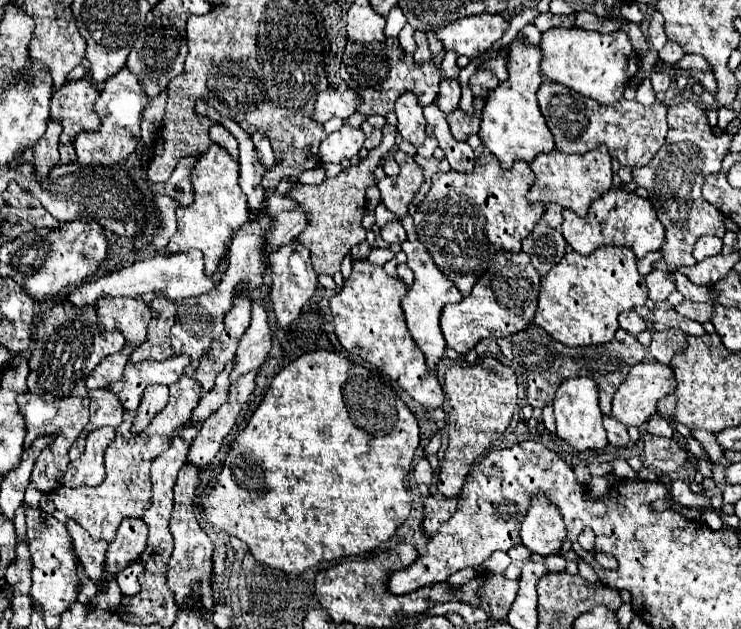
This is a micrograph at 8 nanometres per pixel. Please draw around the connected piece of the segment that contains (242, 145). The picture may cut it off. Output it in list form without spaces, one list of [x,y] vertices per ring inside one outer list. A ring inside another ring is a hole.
[[[199,101],[197,109],[199,115],[205,115],[209,119],[215,119],[217,123],[221,123],[237,141],[239,141],[239,165],[241,165],[241,177],[239,177],[239,185],[243,189],[243,193],[247,195],[249,201],[249,209],[251,213],[261,205],[263,197],[265,197],[265,189],[261,187],[261,177],[265,173],[265,169],[261,167],[257,155],[255,155],[255,147],[251,141],[251,135],[247,135],[235,121],[221,117],[213,107],[209,107],[207,103]]]

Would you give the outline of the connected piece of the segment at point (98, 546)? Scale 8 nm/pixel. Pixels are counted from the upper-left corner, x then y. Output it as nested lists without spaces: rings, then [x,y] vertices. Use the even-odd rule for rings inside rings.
[[[73,519],[67,521],[67,531],[71,533],[71,537],[73,537],[73,541],[75,541],[75,551],[77,551],[79,561],[81,561],[83,567],[85,567],[85,575],[87,575],[93,583],[101,585],[101,575],[103,575],[103,563],[105,563],[107,543],[105,543],[105,541],[99,541],[99,543],[93,541],[91,535],[89,535],[83,527],[75,525]]]

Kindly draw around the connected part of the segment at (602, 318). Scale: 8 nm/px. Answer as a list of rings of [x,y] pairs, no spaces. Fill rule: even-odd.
[[[599,247],[583,257],[569,249],[567,255],[541,277],[539,305],[533,323],[543,327],[553,339],[571,345],[599,345],[615,337],[617,315],[631,311],[647,301],[645,277],[637,271],[637,257],[627,247]]]

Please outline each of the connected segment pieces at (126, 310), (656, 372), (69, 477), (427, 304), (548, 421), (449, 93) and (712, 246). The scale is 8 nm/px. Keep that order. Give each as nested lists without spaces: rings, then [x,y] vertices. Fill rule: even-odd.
[[[103,297],[95,305],[99,331],[121,331],[125,345],[139,347],[147,333],[151,309],[139,297]]]
[[[643,361],[643,363],[639,363],[639,365],[631,367],[627,379],[625,379],[625,381],[621,383],[621,387],[617,389],[617,393],[615,393],[615,397],[613,397],[613,411],[611,411],[611,415],[615,415],[615,419],[621,421],[621,423],[627,425],[627,427],[631,427],[631,425],[641,427],[643,423],[647,423],[647,419],[649,419],[651,415],[657,413],[657,403],[659,403],[659,399],[671,395],[671,391],[673,391],[675,387],[677,387],[675,375],[673,375],[673,371],[671,371],[669,365],[663,365],[663,363],[659,363],[659,361],[651,361],[651,363]]]
[[[105,426],[105,435],[89,435],[83,455],[71,461],[63,479],[65,487],[99,485],[105,479],[103,453],[115,439],[115,428]]]
[[[421,239],[415,241],[403,241],[401,243],[403,253],[407,255],[407,265],[415,275],[415,281],[409,289],[409,293],[405,293],[403,297],[403,311],[405,311],[405,319],[407,319],[407,327],[411,337],[415,339],[415,343],[419,345],[419,349],[425,353],[427,365],[431,369],[435,369],[435,365],[439,363],[439,359],[445,355],[445,339],[441,335],[441,327],[439,327],[439,315],[441,315],[441,307],[447,303],[457,303],[463,299],[463,295],[459,293],[459,289],[455,287],[455,283],[451,283],[451,279],[447,279],[447,275],[443,275],[437,267],[435,261],[431,259],[431,253],[427,251],[427,247],[423,247]]]
[[[547,405],[542,409],[541,419],[543,419],[543,424],[545,428],[551,434],[556,434],[555,418],[552,405]]]
[[[443,79],[441,81],[441,91],[439,91],[439,99],[435,101],[435,105],[449,115],[451,111],[455,111],[459,107],[459,99],[461,99],[461,89],[459,89],[459,81],[457,79]]]
[[[703,235],[697,239],[695,243],[695,249],[693,249],[693,255],[697,261],[703,261],[705,257],[711,257],[711,255],[719,255],[723,249],[723,241],[719,237],[713,237],[713,235]]]

